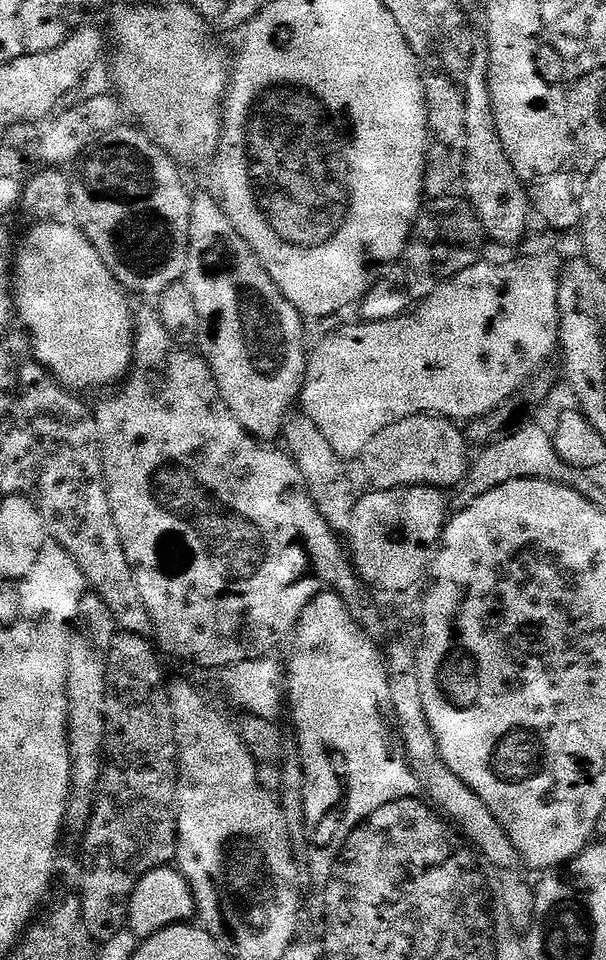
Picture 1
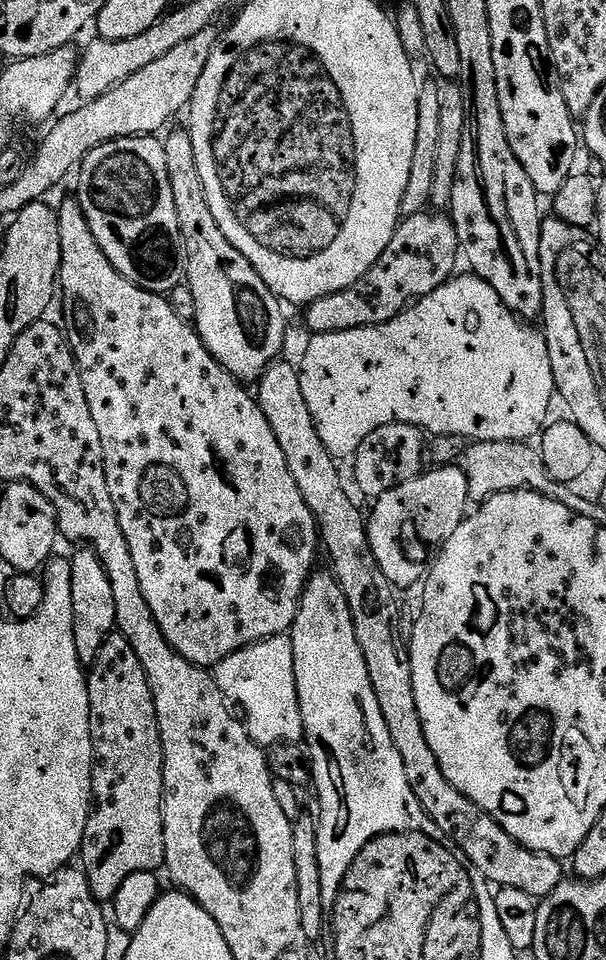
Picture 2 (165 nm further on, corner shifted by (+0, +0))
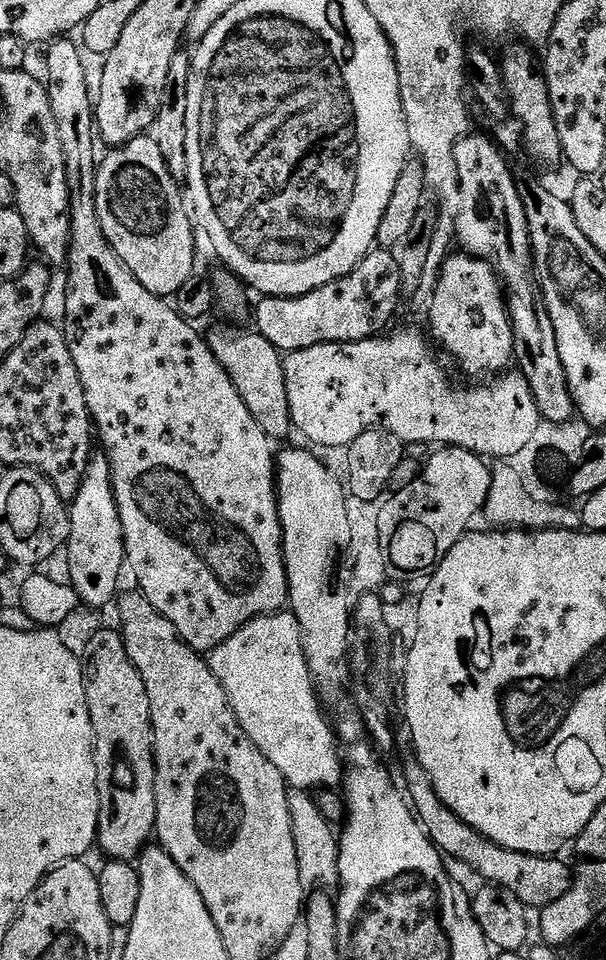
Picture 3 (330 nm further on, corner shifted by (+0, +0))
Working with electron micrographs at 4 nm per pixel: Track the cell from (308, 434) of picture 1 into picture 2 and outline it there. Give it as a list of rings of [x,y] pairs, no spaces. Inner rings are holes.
[[[284,363],[271,364],[260,377],[258,403],[262,414],[266,414],[266,422],[270,422],[270,430],[274,430],[274,438],[278,438],[278,446],[282,446],[282,454],[286,454],[286,466],[290,466],[290,474],[294,474],[294,482],[298,482],[298,490],[302,490],[306,506],[310,506],[316,520],[319,543],[323,551],[324,548],[328,551],[328,560],[332,563],[330,571],[348,600],[354,634],[358,638],[358,646],[362,646],[362,658],[366,658],[366,670],[370,670],[374,695],[378,698],[378,707],[382,709],[382,718],[386,718],[386,730],[390,730],[398,758],[402,758],[406,782],[410,782],[410,790],[414,790],[422,810],[426,810],[438,830],[442,830],[442,834],[453,840],[462,854],[474,862],[489,885],[523,890],[537,898],[548,896],[565,879],[565,865],[552,856],[532,852],[519,844],[514,837],[506,834],[506,830],[502,830],[498,822],[494,822],[494,818],[470,802],[470,798],[454,790],[454,786],[446,782],[446,774],[442,774],[438,758],[434,758],[434,750],[430,750],[430,742],[426,742],[426,730],[422,726],[418,702],[414,698],[412,671],[401,662],[397,654],[392,621],[395,609],[392,607],[388,584],[380,571],[377,571],[373,560],[370,528],[365,513],[360,513],[359,506],[348,497],[344,480],[336,469],[336,457],[330,454],[330,450],[326,450],[326,446],[322,446],[322,438],[318,438],[310,406],[306,406],[306,398],[302,394],[299,371],[293,365],[291,368]],[[348,528],[356,528],[356,532],[348,532]]]

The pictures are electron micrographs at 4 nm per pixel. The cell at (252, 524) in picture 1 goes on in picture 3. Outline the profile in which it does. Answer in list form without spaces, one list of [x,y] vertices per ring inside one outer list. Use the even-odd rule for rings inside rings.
[[[57,38],[47,45],[48,48],[48,80],[46,87],[50,106],[54,110],[54,118],[58,122],[58,134],[62,134],[62,148],[66,154],[66,174],[68,190],[72,193],[72,205],[68,212],[72,216],[72,239],[68,241],[68,293],[64,296],[64,320],[62,327],[64,337],[70,346],[70,358],[74,358],[74,366],[78,366],[78,374],[82,378],[82,386],[86,394],[88,413],[92,415],[92,423],[98,433],[98,444],[103,455],[107,456],[112,467],[112,485],[114,498],[118,502],[118,514],[122,518],[124,531],[124,554],[127,567],[132,568],[132,576],[136,579],[135,587],[143,592],[145,598],[178,630],[180,639],[187,642],[195,652],[207,654],[222,646],[226,638],[238,634],[242,626],[249,624],[259,616],[269,616],[271,612],[281,611],[288,604],[288,575],[284,565],[284,531],[280,525],[280,511],[276,501],[276,456],[272,447],[273,441],[254,422],[250,410],[246,410],[246,402],[242,402],[242,394],[234,390],[234,382],[230,374],[214,358],[207,339],[195,332],[193,325],[185,320],[165,297],[150,294],[142,282],[130,274],[130,270],[118,258],[116,251],[110,246],[106,234],[102,234],[102,222],[98,222],[98,206],[96,205],[96,169],[98,155],[98,129],[94,111],[94,88],[88,85],[88,72],[84,69],[84,56],[81,45],[72,38]]]

